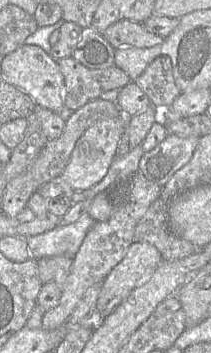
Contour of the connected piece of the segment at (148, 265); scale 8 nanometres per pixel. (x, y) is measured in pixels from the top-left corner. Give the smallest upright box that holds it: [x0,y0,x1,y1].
[97,242,163,318]

